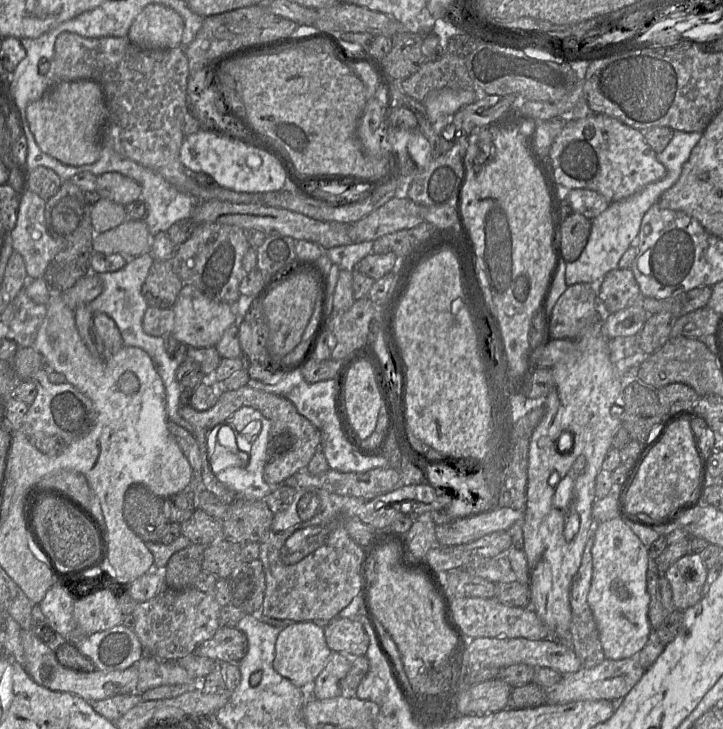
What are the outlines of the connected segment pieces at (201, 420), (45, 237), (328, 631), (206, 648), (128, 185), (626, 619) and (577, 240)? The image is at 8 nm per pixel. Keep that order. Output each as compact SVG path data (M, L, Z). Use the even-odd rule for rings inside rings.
M246 385L236 390L221 390L219 387L219 397L216 404L206 411L197 411L190 405L181 405L179 414L192 426L192 435L199 447L201 457L200 486L227 506L231 506L240 497L215 476L209 462L208 435L216 426L226 426L228 418L241 407L252 407L271 422L264 467L264 480L271 487L278 487L289 477L305 470L314 454L320 449L321 443L318 429L297 411L291 401L282 396L256 389L252 385Z
M30 189L22 191L17 211L17 220L11 231L12 248L24 259L29 279L43 277L45 270L53 258L64 248L48 233L45 224L45 200Z
M336 617L324 626L324 636L332 652L348 657L365 656L369 637L363 625L357 620Z
M220 626L214 636L194 651L198 656L219 663L238 663L247 653L245 634L237 627Z
M107 172L97 177L96 189L101 198L126 206L140 198L141 187L133 179L117 172Z
M614 518L598 523L592 547L593 575L587 602L593 613L605 658L623 660L636 657L649 641L651 626L648 619L650 596L647 592L647 547L626 524L625 519Z
M572 213L562 220L559 244L562 259L568 263L579 258L584 250L591 231L591 220L579 213Z

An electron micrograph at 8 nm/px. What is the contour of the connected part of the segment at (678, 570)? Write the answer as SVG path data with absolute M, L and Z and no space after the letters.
M690 552L665 572L672 592L674 609L685 611L702 598L702 588L707 578L707 569L697 553Z

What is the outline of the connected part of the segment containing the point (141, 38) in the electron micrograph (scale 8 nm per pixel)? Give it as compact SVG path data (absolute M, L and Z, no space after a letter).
M162 4L147 5L134 19L127 38L148 50L167 50L181 46L184 20L175 10Z

